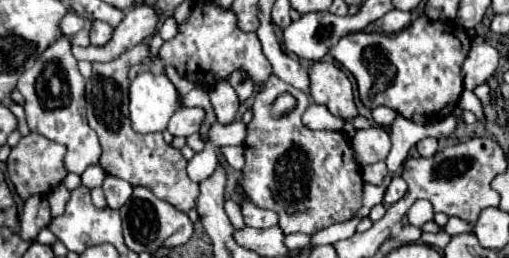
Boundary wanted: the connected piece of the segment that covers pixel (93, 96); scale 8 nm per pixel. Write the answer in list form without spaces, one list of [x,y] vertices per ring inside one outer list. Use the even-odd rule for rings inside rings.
[[[138,43],[136,47],[128,49],[120,59],[114,59],[112,63],[94,63],[92,65],[92,77],[86,79],[86,113],[88,113],[88,125],[96,131],[102,147],[100,155],[100,167],[106,175],[120,177],[128,181],[132,187],[142,185],[148,187],[158,199],[168,201],[176,209],[188,213],[196,207],[196,195],[198,183],[190,181],[186,175],[186,159],[182,153],[170,145],[164,143],[162,133],[146,133],[140,135],[132,131],[130,119],[128,119],[128,69],[132,65],[142,63],[146,57],[150,57],[150,47],[146,43]]]

